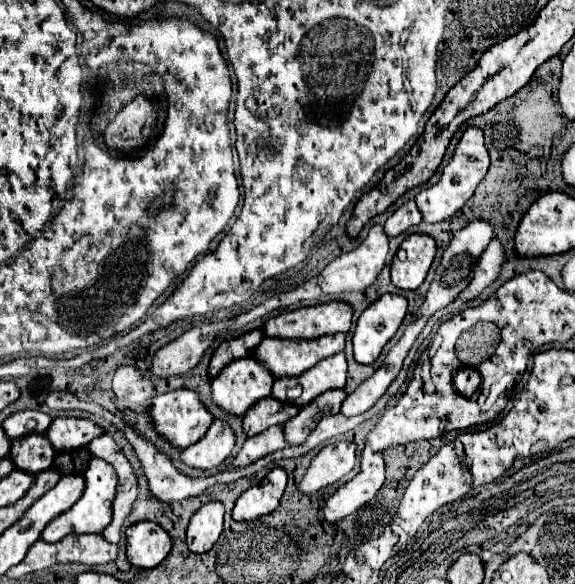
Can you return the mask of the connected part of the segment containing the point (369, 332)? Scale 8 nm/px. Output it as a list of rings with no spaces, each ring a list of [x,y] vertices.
[[[383,294],[357,320],[353,348],[359,364],[373,364],[383,346],[395,336],[407,312],[407,300],[399,294]]]

